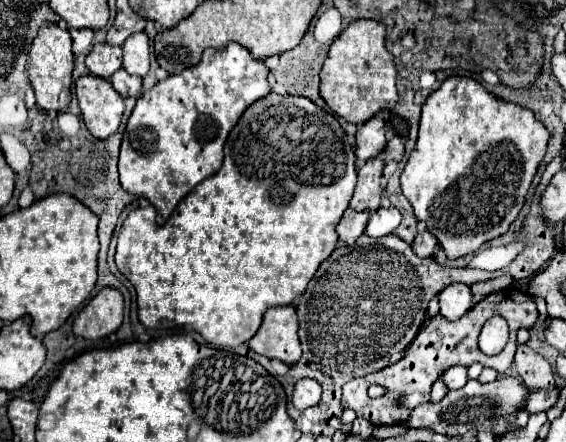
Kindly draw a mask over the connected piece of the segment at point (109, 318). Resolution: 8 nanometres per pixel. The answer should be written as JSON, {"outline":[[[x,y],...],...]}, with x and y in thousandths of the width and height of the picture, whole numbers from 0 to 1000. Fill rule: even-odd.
{"outline":[[[180,652],[134,715],[127,751],[152,769],[184,765],[205,751],[219,715],[219,674],[205,652]]]}

